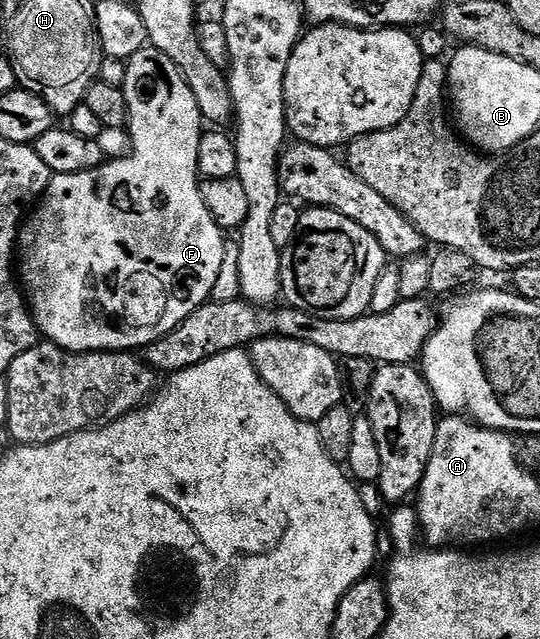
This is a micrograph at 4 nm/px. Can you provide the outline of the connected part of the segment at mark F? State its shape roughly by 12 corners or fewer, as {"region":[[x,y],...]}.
{"region":[[126,59],[126,156],[57,174],[17,278],[61,348],[135,352],[211,298],[205,119]]}

